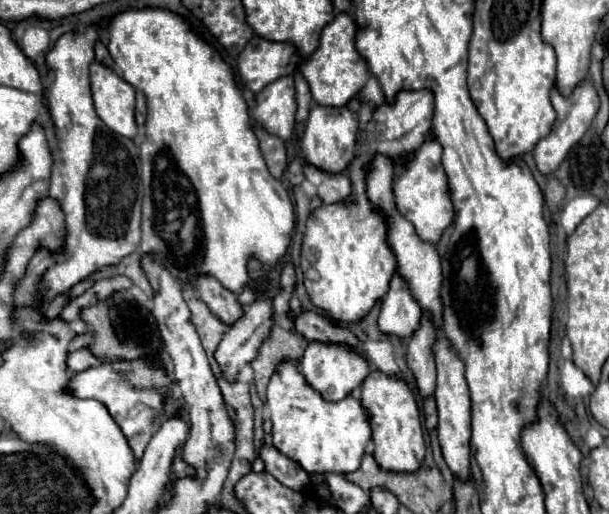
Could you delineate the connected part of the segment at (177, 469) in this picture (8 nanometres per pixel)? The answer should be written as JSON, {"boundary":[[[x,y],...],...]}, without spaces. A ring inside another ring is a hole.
{"boundary":[[[178,451],[178,455],[174,457],[174,463],[172,463],[172,477],[174,477],[174,479],[180,479],[180,477],[190,475],[190,473],[194,473],[194,469],[192,469],[188,463],[182,461],[180,451]]]}

